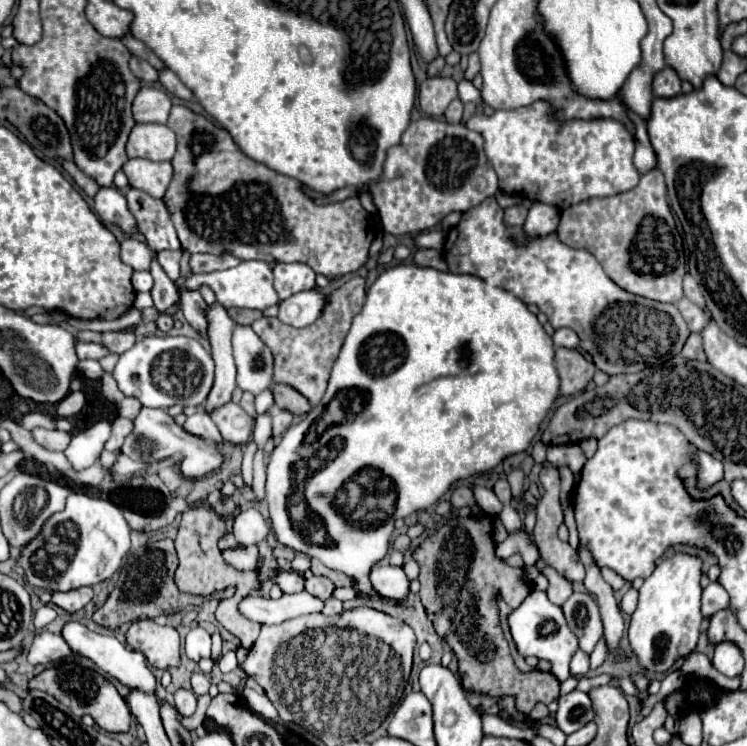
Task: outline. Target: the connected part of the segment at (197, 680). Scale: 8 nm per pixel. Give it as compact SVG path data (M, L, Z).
M194 673L192 675L192 691L200 697L200 695L206 695L208 693L208 687L210 687L210 681L204 673Z

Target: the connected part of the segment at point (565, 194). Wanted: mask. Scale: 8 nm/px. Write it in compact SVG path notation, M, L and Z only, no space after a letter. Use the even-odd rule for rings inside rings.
M540 101L506 115L472 115L466 127L484 137L484 151L498 175L498 187L530 201L568 209L590 197L630 191L640 181L632 163L634 137L614 119L572 119L560 125L550 117L548 103Z

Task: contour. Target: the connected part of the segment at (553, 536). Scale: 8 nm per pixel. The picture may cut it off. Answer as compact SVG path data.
M544 465L544 469L540 471L540 483L544 487L544 495L538 499L536 503L536 527L534 527L534 543L540 549L542 559L554 567L560 575L564 575L566 579L580 583L584 579L584 565L580 563L576 549L570 547L570 543L564 543L558 539L558 527L564 523L562 517L562 507L560 507L560 477L558 477L558 469L552 465Z

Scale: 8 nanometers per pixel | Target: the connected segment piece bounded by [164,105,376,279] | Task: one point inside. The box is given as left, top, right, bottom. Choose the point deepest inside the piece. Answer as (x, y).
(220, 200)

